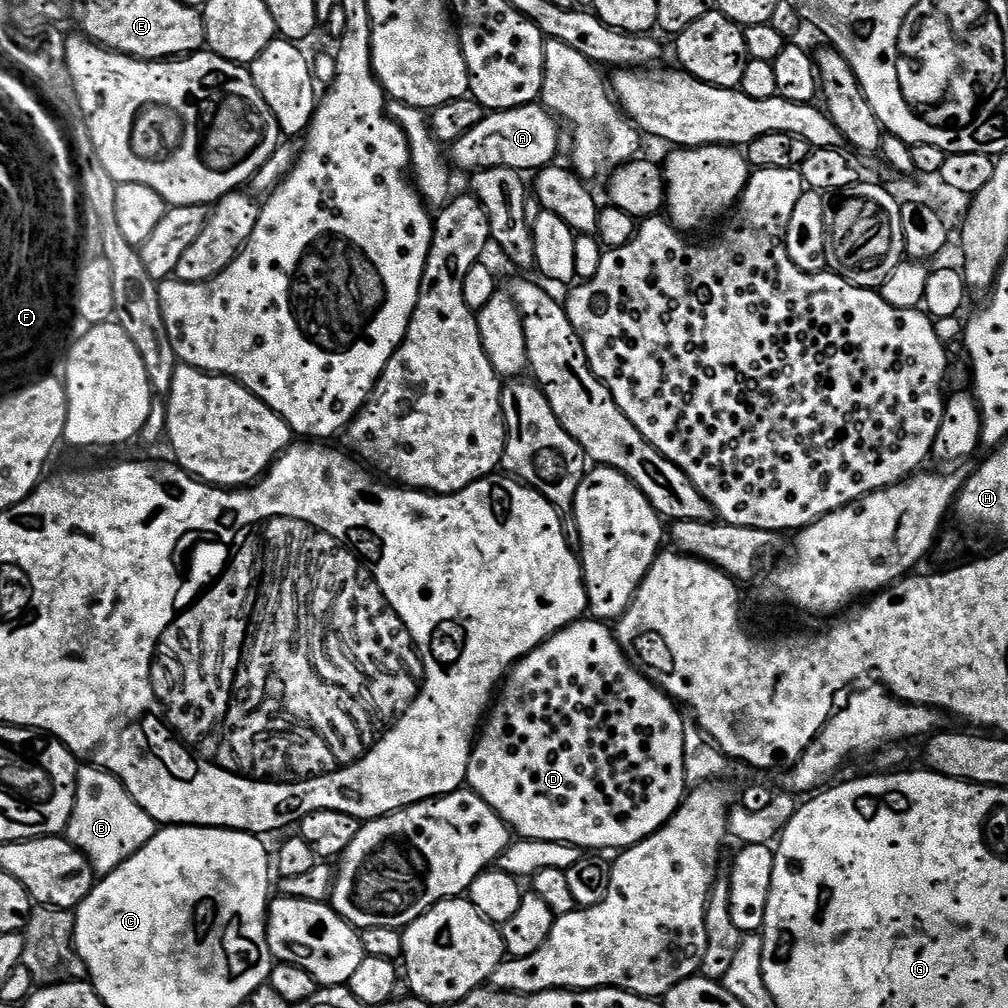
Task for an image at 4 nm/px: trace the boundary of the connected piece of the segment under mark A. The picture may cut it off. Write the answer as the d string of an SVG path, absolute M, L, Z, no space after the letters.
M540 102L514 110L488 112L470 134L462 134L462 138L450 146L450 160L465 174L478 172L481 168L509 168L521 174L532 174L555 161L552 159L560 148L559 127L557 117Z

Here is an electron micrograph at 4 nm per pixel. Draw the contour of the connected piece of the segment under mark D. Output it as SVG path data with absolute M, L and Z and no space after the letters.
M581 618L560 632L543 640L529 656L516 663L504 678L482 724L482 731L475 737L468 763L467 787L477 792L498 815L505 820L517 837L525 840L545 840L572 844L581 850L633 848L638 842L650 838L668 823L684 802L686 783L683 770L683 726L685 717L680 716L671 696L661 692L637 665L628 659L616 641L616 633L607 623L595 618Z

